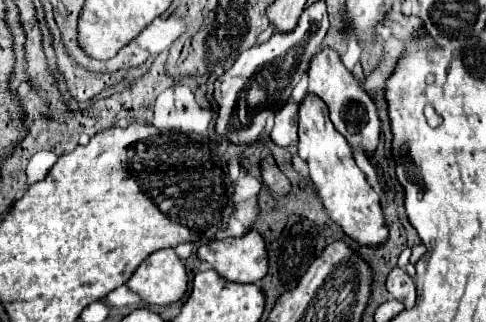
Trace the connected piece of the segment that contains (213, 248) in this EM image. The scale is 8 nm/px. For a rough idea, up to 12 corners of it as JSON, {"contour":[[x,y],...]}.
{"contour":[[258,231],[212,239],[198,259],[232,283],[256,283],[268,269]]}

